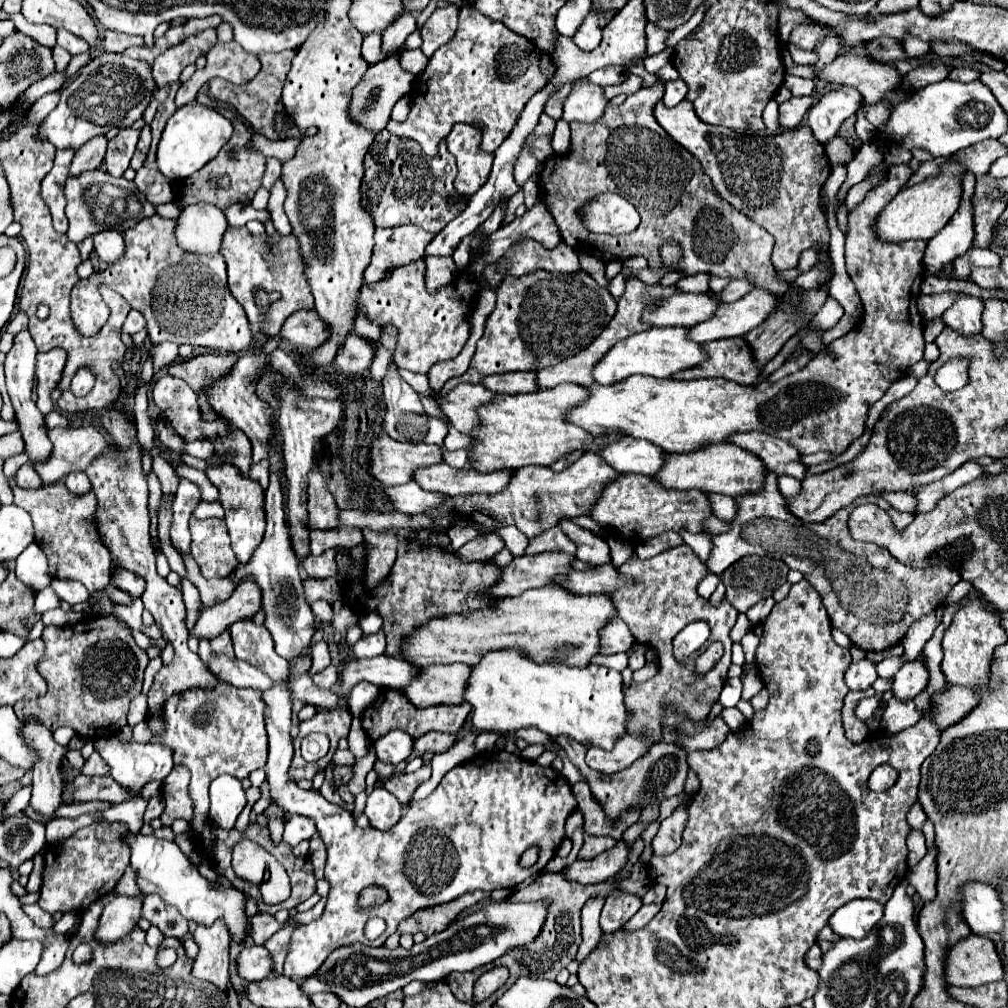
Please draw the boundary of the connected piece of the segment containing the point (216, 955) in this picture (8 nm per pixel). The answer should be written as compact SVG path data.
M223 923L197 927L193 935L199 953L193 961L193 977L213 983L219 991L229 987L229 935Z

